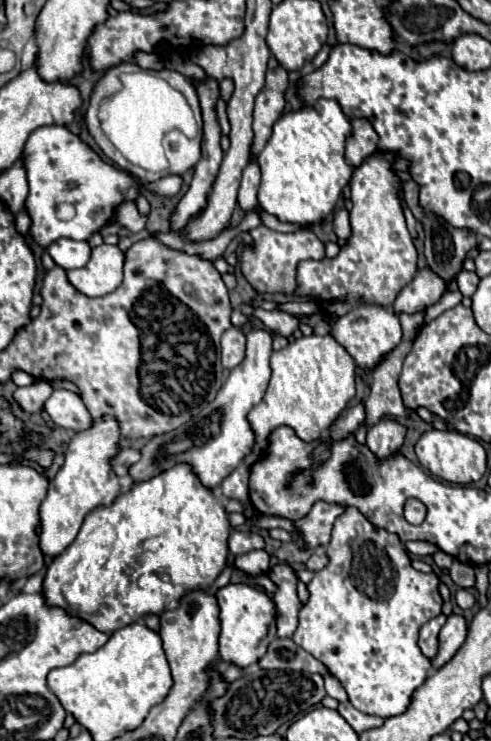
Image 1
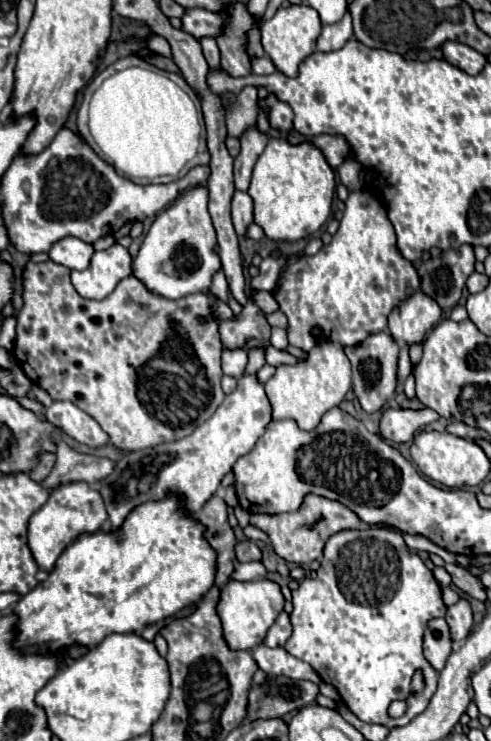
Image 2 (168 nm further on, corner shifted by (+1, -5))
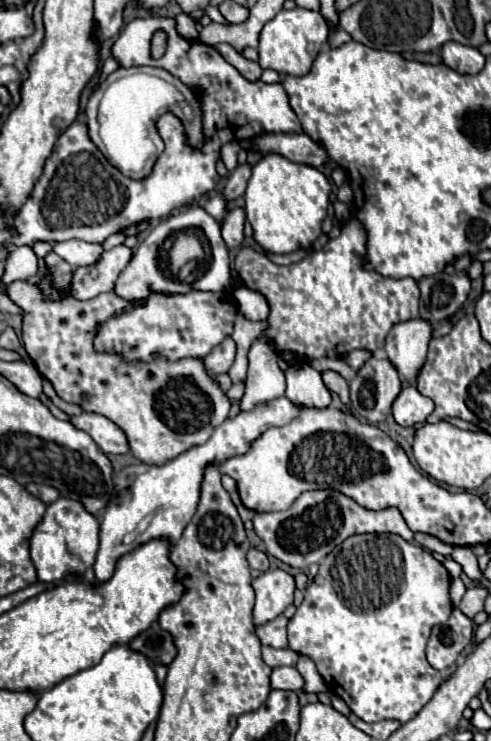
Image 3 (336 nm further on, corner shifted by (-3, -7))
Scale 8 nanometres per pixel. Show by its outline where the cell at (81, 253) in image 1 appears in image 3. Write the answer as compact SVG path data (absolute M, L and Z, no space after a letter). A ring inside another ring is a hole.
M68 239L62 243L54 243L54 253L66 259L72 267L86 267L96 263L98 255L102 253L102 245L86 243L80 239Z

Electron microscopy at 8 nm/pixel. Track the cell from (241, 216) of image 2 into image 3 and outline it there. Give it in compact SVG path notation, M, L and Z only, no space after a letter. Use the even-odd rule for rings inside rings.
M236 207L230 211L226 221L222 223L222 237L228 245L228 249L238 249L244 241L244 223L246 223L246 211L244 207Z

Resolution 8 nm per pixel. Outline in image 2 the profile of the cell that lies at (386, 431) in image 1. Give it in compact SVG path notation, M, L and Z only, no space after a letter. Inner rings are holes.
M386 409L380 421L380 433L392 443L408 443L414 433L428 423L438 421L440 415L434 409Z

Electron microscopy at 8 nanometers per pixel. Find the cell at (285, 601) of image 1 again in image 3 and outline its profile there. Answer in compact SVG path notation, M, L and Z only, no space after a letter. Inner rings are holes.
M280 615L278 619L260 625L256 629L258 639L262 641L262 645L270 645L270 647L288 647L288 639L286 639L286 627L288 627L288 619L284 615Z

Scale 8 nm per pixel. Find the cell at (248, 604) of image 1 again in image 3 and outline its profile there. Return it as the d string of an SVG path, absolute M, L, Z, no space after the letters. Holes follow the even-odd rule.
M282 569L266 571L260 577L252 579L252 587L256 593L256 603L252 609L254 625L260 627L278 615L284 613L284 609L294 599L294 579Z

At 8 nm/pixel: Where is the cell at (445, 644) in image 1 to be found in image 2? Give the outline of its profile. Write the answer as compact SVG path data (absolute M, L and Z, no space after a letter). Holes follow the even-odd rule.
M460 599L452 607L448 607L446 621L450 625L454 641L464 639L468 635L470 627L472 627L472 607L470 607L470 601L468 599Z

